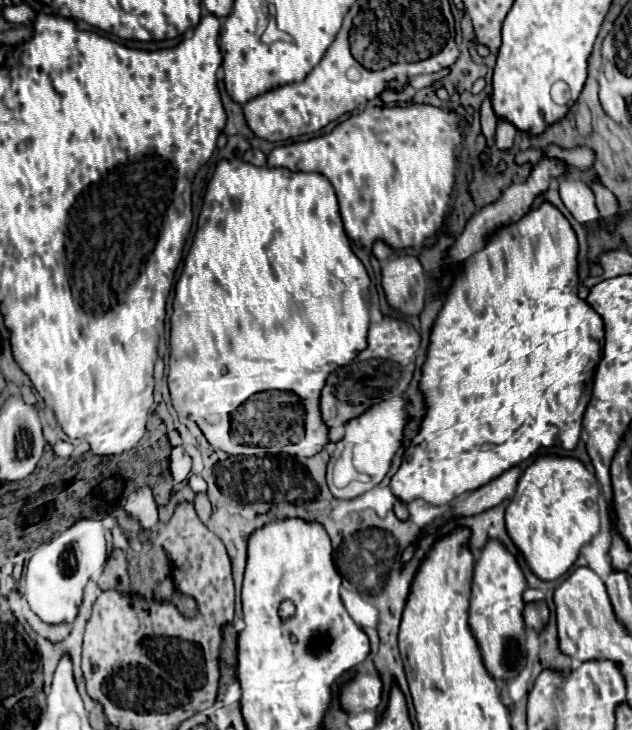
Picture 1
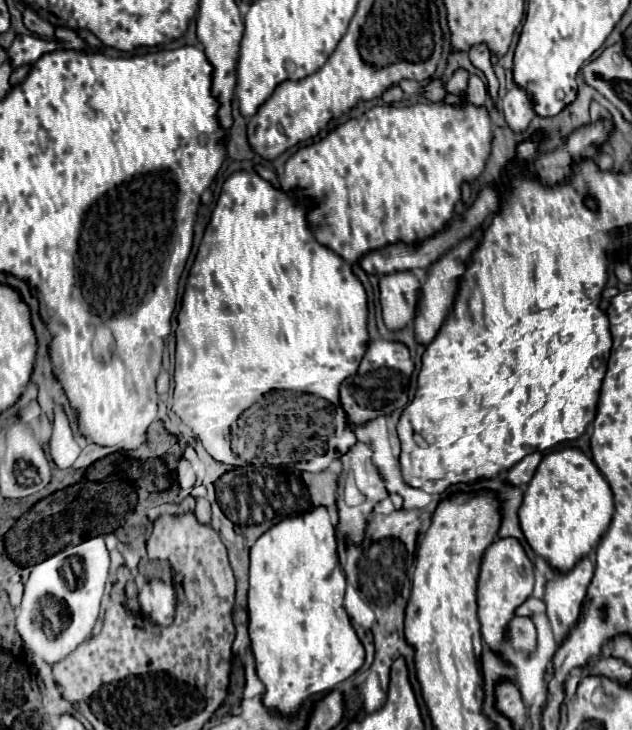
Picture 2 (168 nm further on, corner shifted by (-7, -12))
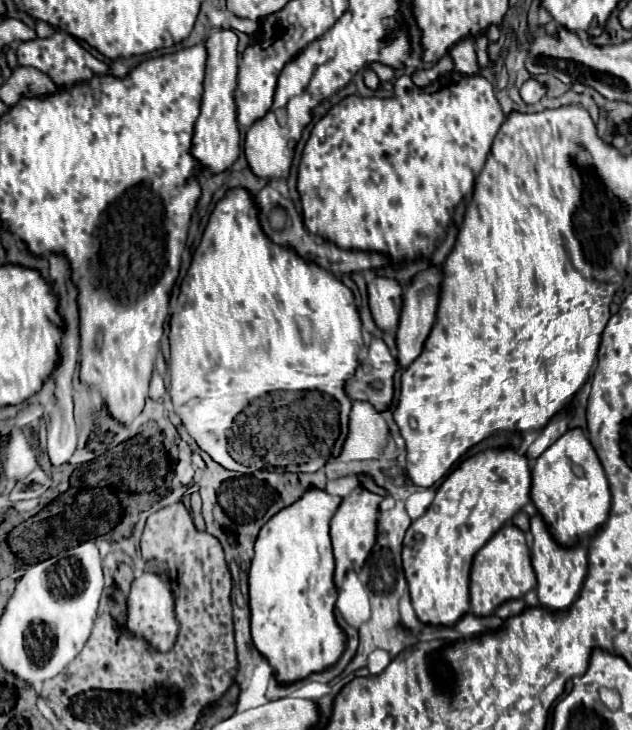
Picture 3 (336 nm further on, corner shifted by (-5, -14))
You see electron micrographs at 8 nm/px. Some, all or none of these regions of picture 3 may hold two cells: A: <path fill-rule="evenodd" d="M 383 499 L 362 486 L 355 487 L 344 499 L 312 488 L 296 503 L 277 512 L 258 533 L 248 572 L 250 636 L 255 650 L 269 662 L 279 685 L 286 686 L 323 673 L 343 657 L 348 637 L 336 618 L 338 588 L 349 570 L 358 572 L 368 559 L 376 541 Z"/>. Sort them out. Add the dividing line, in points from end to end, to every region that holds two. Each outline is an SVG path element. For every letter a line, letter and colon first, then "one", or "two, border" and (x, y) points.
A: two, border (342, 498), (329, 521), (329, 538), (334, 561), (333, 577), (338, 587)

